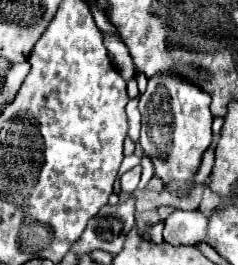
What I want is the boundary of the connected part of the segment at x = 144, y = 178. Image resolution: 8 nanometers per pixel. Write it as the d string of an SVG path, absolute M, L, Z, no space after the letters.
M143 156L141 161L141 167L142 167L142 174L141 174L140 186L138 186L138 188L140 188L140 190L144 190L149 180L152 178L154 174L154 166L151 158L148 156Z

